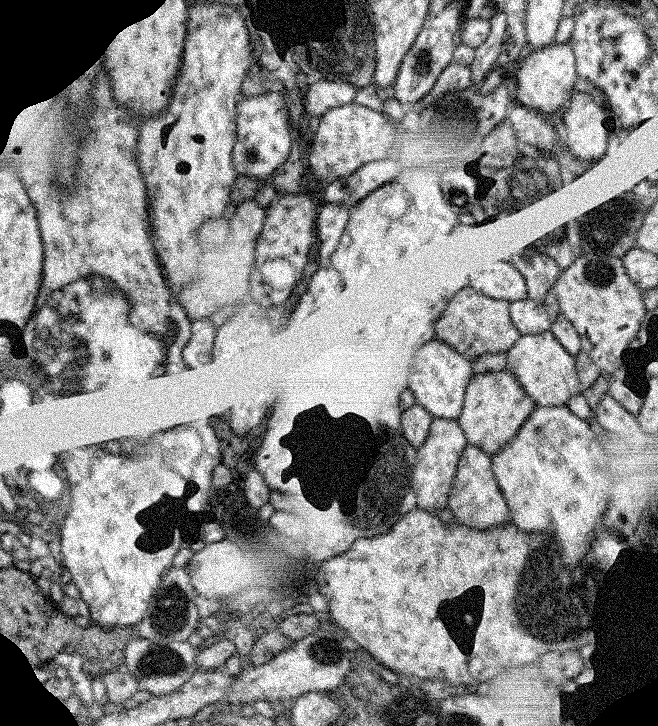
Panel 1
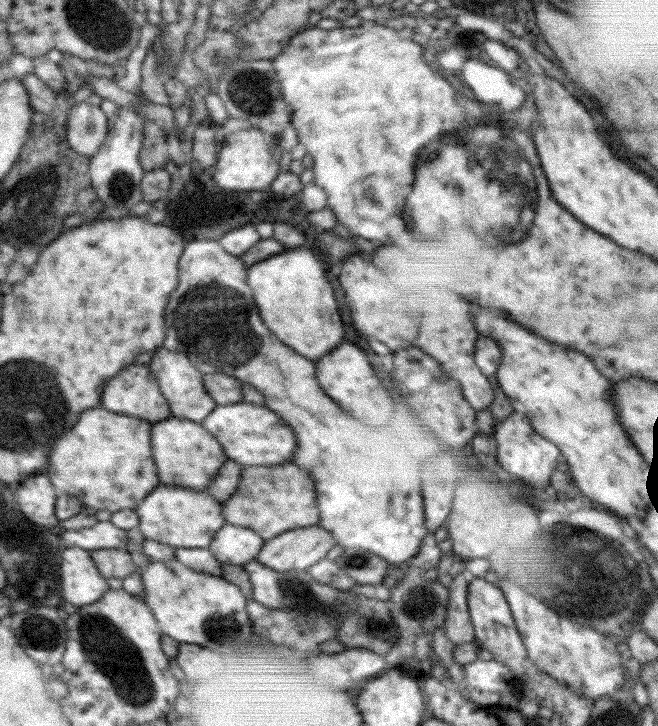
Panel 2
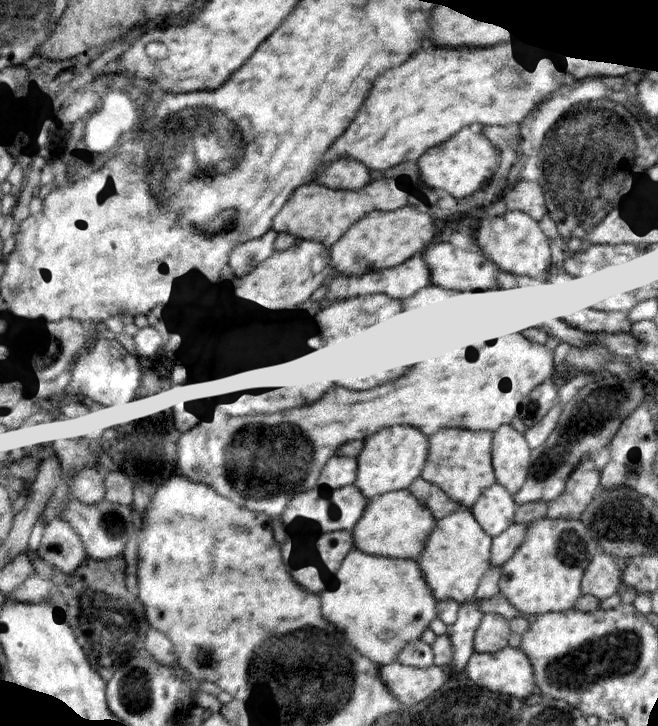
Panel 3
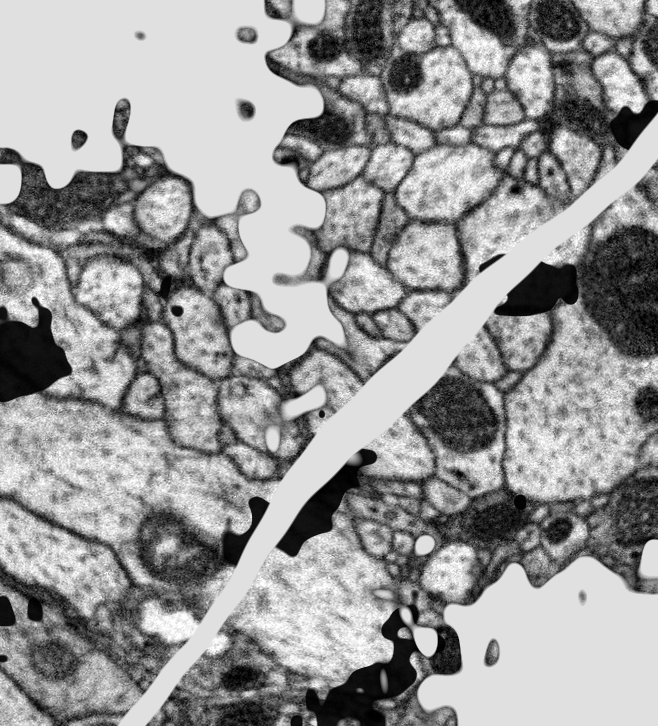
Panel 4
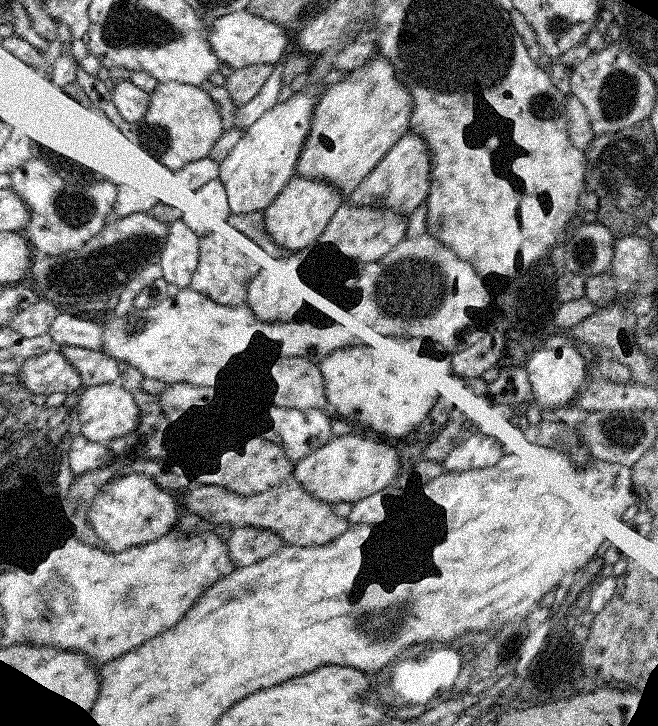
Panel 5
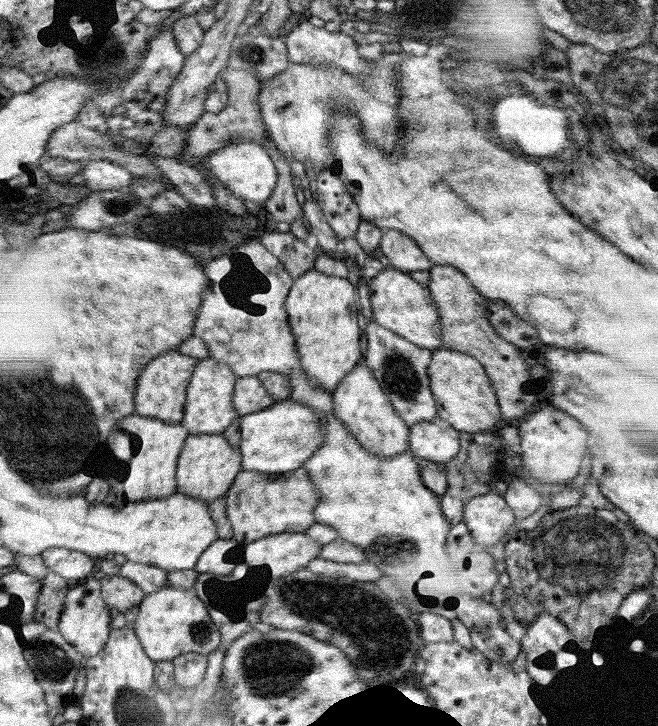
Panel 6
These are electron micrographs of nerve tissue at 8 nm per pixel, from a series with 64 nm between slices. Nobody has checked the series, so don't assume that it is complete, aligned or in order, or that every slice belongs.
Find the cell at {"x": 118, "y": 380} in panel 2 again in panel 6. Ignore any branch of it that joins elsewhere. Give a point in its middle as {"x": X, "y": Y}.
{"x": 163, "y": 392}

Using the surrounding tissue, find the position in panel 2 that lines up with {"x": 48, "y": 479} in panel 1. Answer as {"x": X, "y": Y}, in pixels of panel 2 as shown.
{"x": 456, "y": 65}

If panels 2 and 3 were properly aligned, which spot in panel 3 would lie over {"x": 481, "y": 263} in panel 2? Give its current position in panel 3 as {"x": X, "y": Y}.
{"x": 264, "y": 170}

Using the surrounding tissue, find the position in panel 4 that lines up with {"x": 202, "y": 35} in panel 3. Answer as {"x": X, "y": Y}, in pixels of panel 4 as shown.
{"x": 68, "y": 583}

